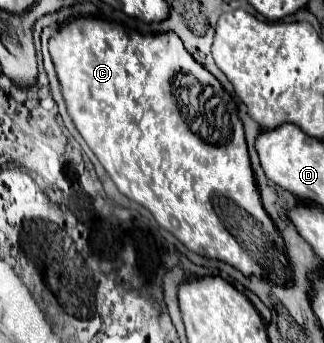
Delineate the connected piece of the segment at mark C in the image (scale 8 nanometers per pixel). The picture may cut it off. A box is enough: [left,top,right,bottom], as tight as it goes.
[50,18,292,284]

